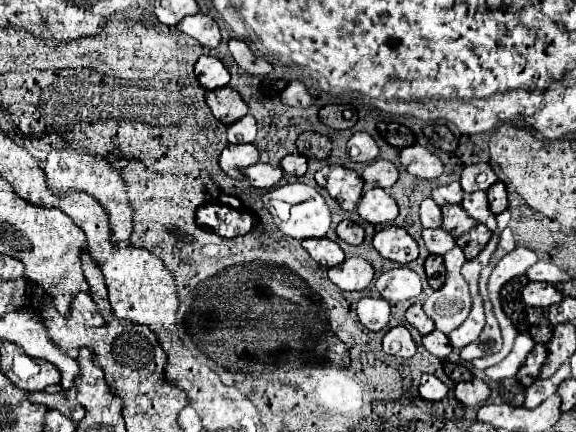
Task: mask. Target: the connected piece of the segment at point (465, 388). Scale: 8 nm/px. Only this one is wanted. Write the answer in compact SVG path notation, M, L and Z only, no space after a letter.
M473 378L469 382L459 382L457 388L455 388L457 400L467 404L467 406L483 404L489 398L489 394L491 394L489 386L483 380L479 380L479 378Z

